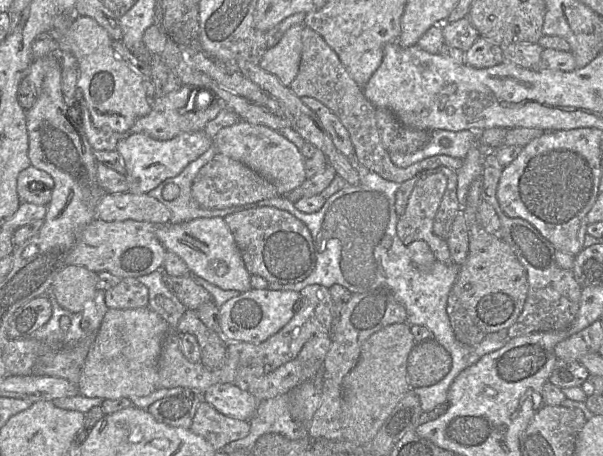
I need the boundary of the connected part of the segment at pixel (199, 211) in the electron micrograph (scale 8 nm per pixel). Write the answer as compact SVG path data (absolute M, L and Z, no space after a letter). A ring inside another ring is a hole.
M213 144L199 158L188 164L175 177L160 183L147 194L163 203L170 211L170 223L179 224L197 218L223 217L227 215L257 208L275 207L286 210L301 220L310 230L315 250L316 267L311 275L298 283L269 283L271 290L301 291L303 288L319 284L327 288L334 284L346 287L351 293L363 293L380 286L388 287L396 300L407 312L407 323L427 327L432 338L444 347L452 358L449 373L438 383L412 388L419 396L423 412L446 404L451 384L457 375L467 367L475 364L484 355L502 348L509 340L507 330L486 334L484 340L477 345L466 345L455 337L446 311L449 293L456 281L460 266L455 263L444 264L436 260L429 271L420 271L411 262L407 246L397 236L396 226L399 216L395 211L396 192L400 184L388 181L372 171L359 171L360 184L348 185L326 199L322 208L314 213L304 213L298 210L288 196L277 196L256 203L233 206L224 209L202 208L192 195L192 185L200 169L210 162L217 149ZM167 184L176 184L180 188L179 196L168 201L163 198L162 191Z

